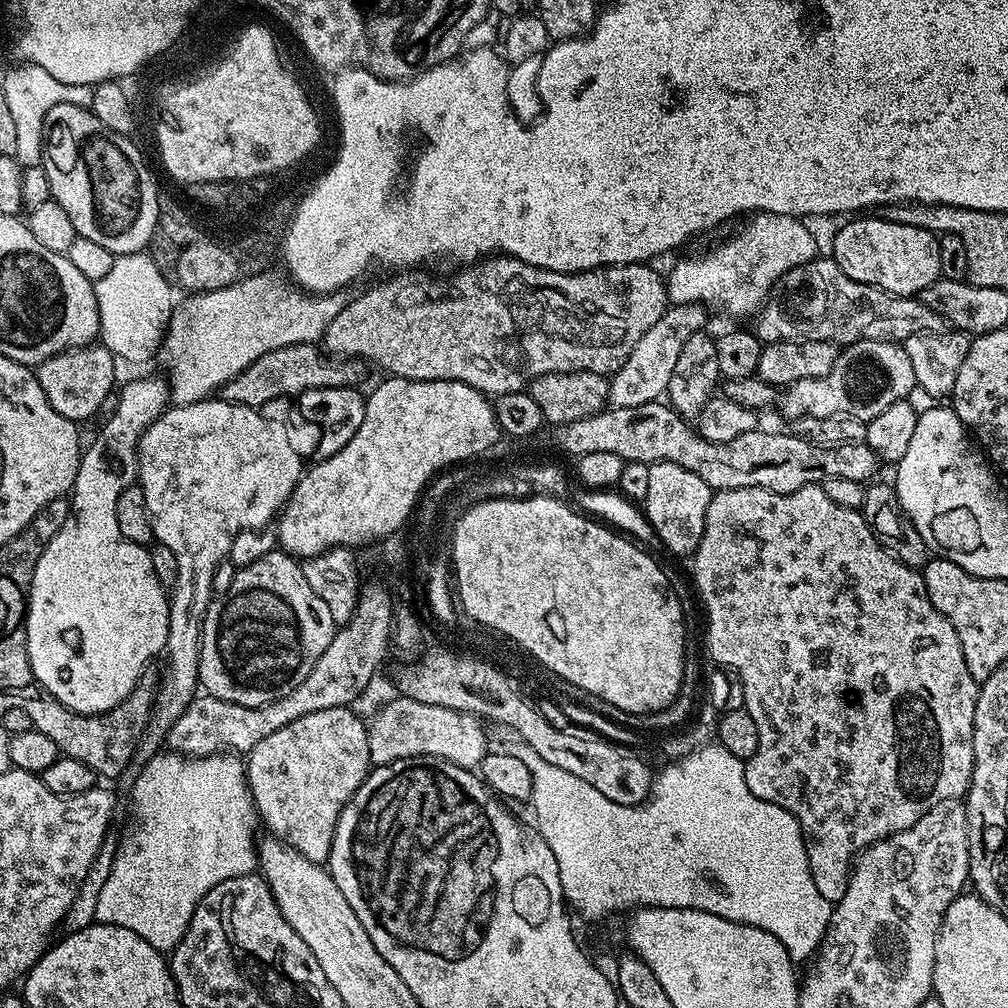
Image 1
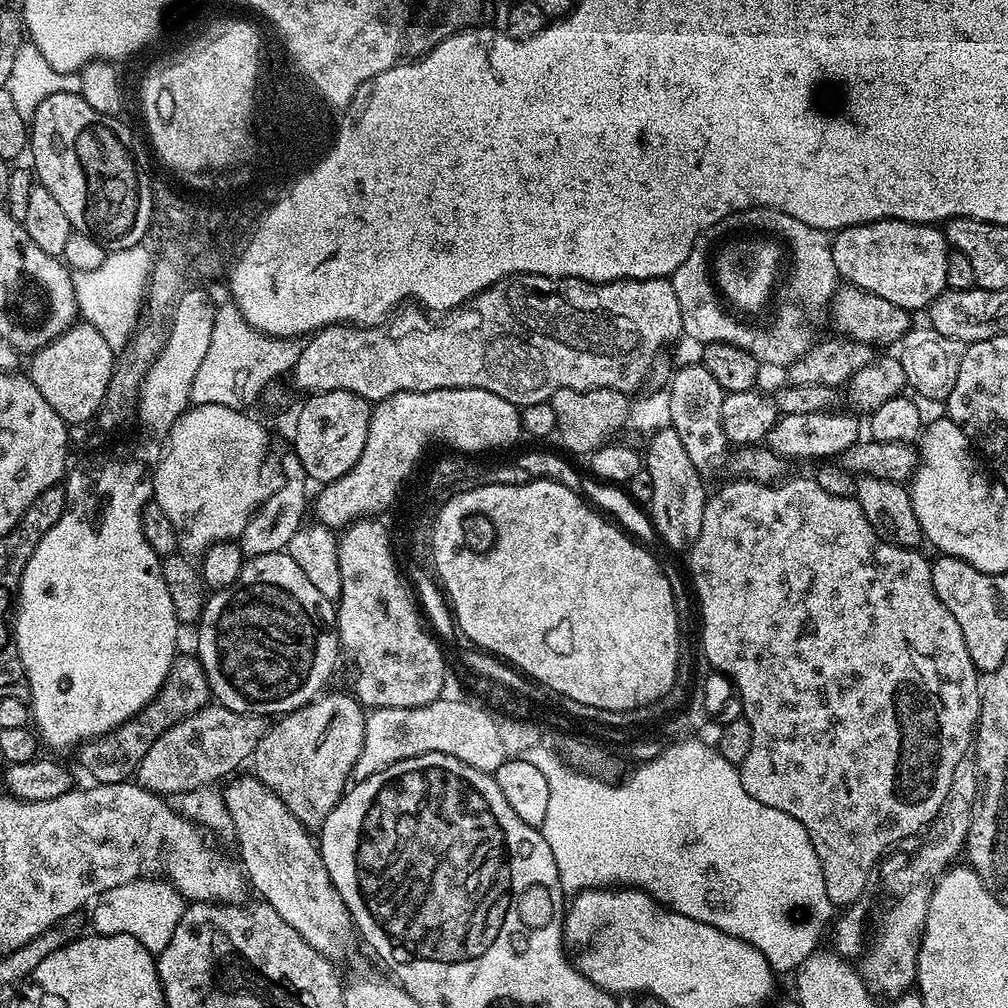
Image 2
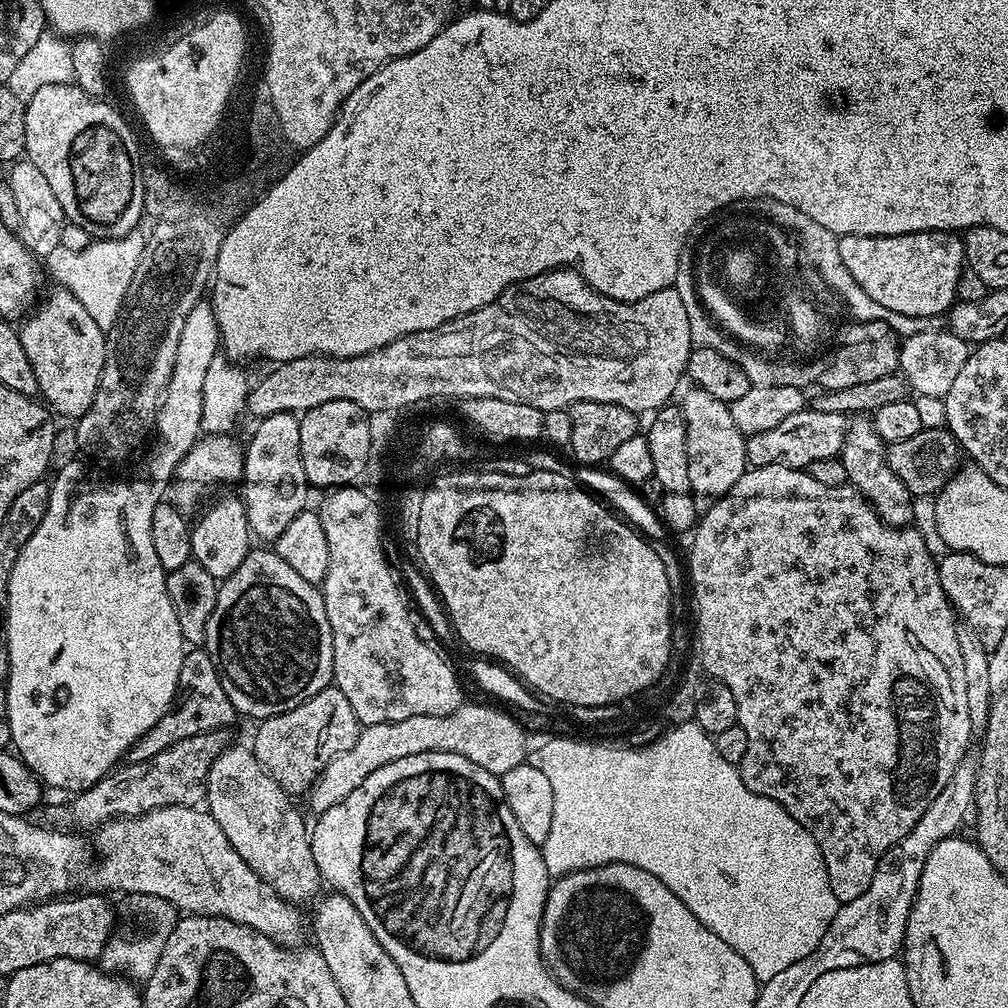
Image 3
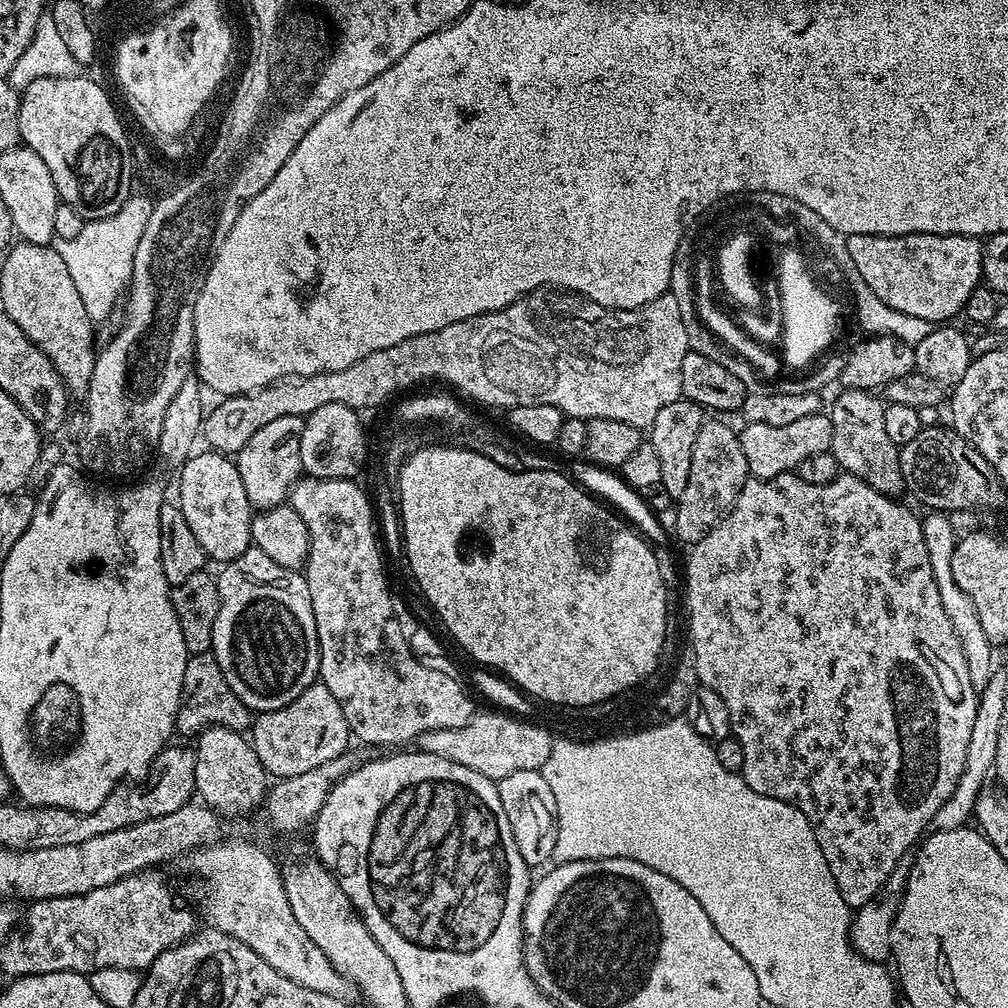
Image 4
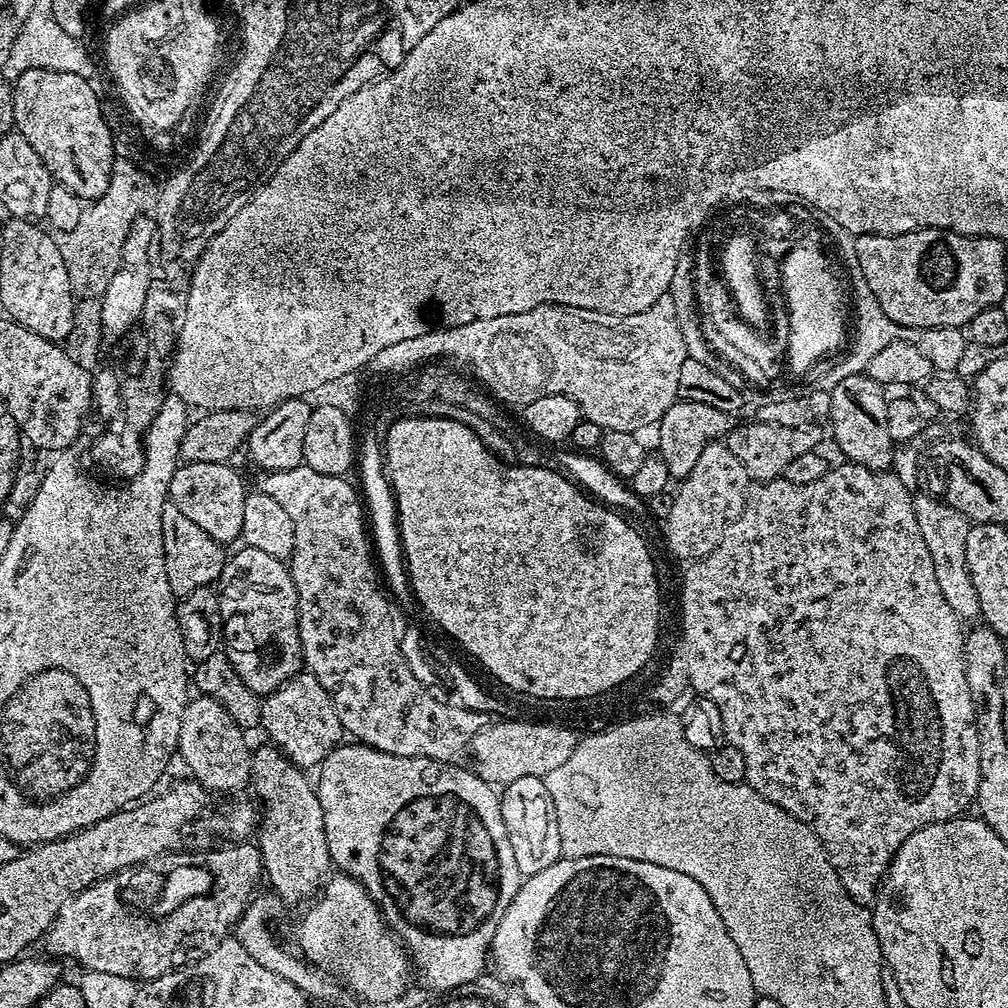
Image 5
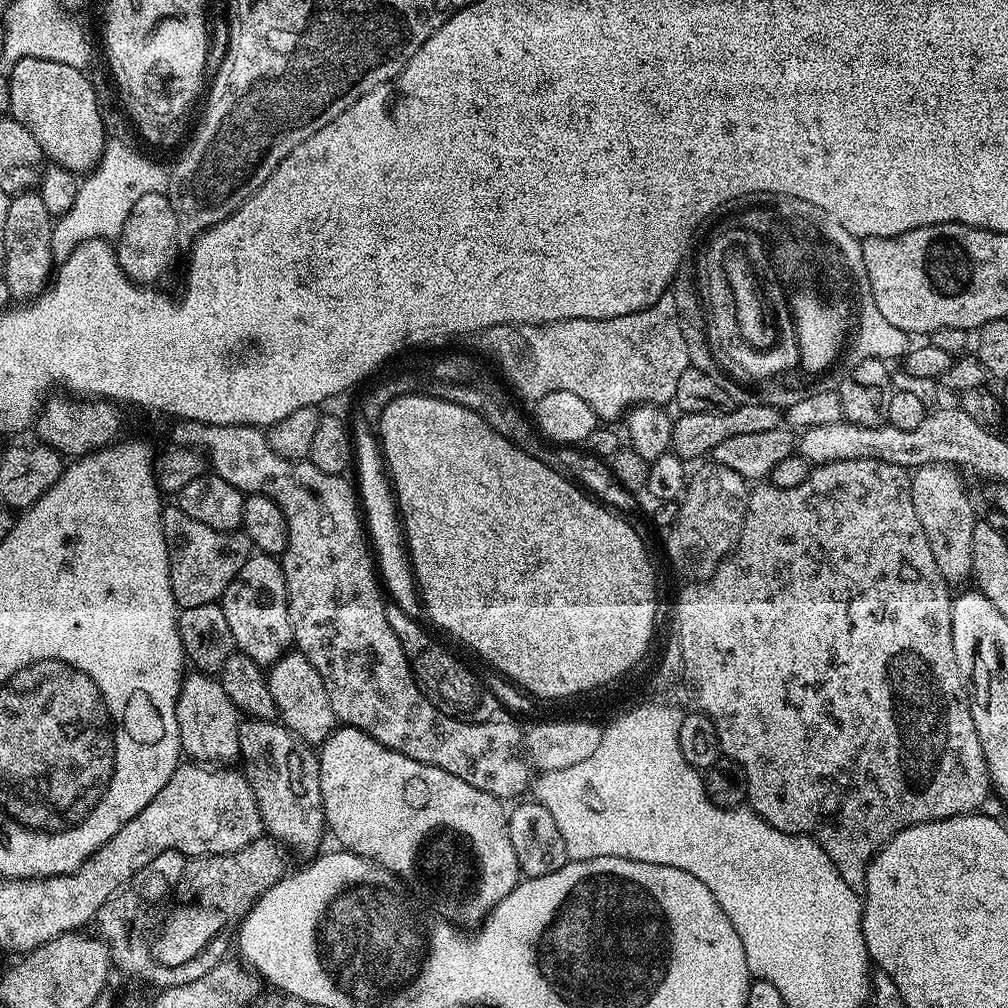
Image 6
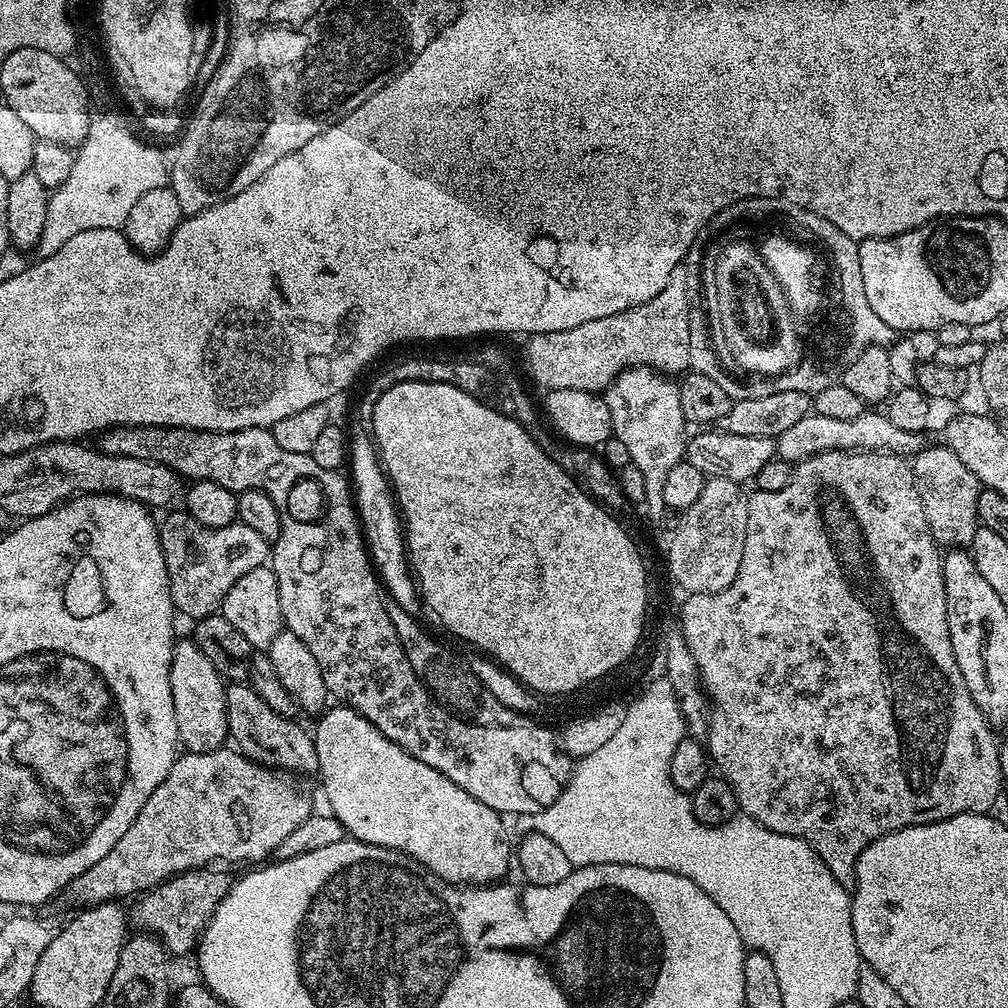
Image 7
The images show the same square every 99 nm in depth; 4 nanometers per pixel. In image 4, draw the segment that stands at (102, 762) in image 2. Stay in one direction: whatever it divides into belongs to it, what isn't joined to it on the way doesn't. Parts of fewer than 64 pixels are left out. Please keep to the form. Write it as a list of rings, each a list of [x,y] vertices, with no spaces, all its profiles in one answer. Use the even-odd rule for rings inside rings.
[[[203,652],[197,656],[189,655],[186,662],[186,674],[182,678],[182,694],[180,695],[180,709],[176,711],[175,731],[189,738],[195,738],[205,728],[222,727],[241,734],[251,729],[254,713],[247,708],[230,690],[230,682],[226,682],[226,674],[222,674],[222,666],[213,658],[211,652]]]

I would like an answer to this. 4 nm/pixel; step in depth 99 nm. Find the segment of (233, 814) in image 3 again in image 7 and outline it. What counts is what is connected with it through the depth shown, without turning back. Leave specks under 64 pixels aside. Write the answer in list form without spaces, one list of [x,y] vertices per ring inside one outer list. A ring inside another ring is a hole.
[[[191,638],[177,639],[170,666],[170,690],[174,698],[177,741],[190,752],[213,752],[229,739],[226,722],[226,681],[221,672],[198,650]],[[185,744],[185,745],[184,745]]]

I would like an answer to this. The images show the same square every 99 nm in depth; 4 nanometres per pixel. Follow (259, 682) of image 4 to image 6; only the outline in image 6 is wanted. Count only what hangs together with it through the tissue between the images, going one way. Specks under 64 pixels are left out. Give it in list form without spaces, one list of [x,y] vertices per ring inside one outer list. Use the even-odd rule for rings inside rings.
[[[249,556],[230,586],[226,586],[218,603],[226,614],[226,622],[230,622],[230,634],[236,648],[256,664],[270,666],[293,647],[284,566],[277,557]]]

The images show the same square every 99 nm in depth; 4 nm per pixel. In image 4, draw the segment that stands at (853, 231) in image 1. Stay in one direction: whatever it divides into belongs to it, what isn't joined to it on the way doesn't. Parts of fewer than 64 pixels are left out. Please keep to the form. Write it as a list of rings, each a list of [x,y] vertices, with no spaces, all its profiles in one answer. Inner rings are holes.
[[[915,232],[905,236],[858,234],[857,236],[848,237],[848,249],[850,250],[850,258],[854,258],[854,263],[858,266],[859,273],[862,274],[862,282],[866,282],[866,286],[870,286],[870,290],[874,290],[874,294],[878,294],[878,298],[882,298],[882,302],[886,302],[886,306],[890,306],[894,310],[902,310],[902,314],[914,314],[914,318],[926,318],[933,322],[951,321],[948,320],[951,316],[959,317],[963,313],[966,306],[966,298],[970,298],[970,294],[974,294],[974,290],[981,287],[982,284],[984,244],[974,236],[939,236],[938,234],[926,234],[925,232]]]

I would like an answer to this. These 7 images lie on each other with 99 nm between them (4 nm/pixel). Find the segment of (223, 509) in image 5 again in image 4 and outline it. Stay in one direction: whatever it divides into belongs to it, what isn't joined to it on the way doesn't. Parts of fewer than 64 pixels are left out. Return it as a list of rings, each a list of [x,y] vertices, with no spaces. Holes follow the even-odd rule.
[[[197,451],[179,465],[178,503],[182,518],[186,518],[186,526],[190,526],[194,538],[198,538],[198,546],[202,546],[205,557],[209,561],[217,560],[217,565],[223,566],[253,547],[254,509],[250,498],[246,498],[246,486],[242,486],[242,474],[238,474],[235,459],[223,452],[203,451]]]

